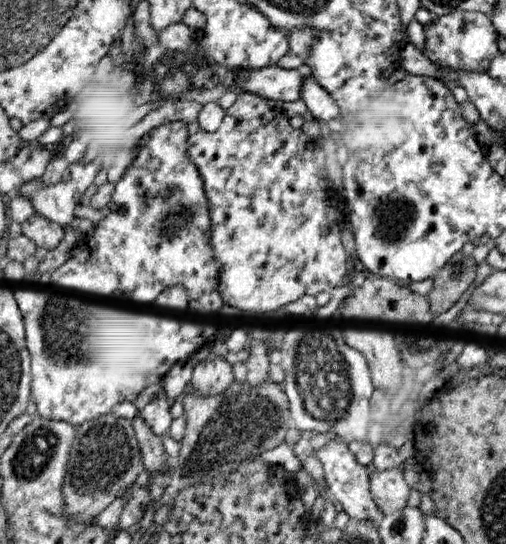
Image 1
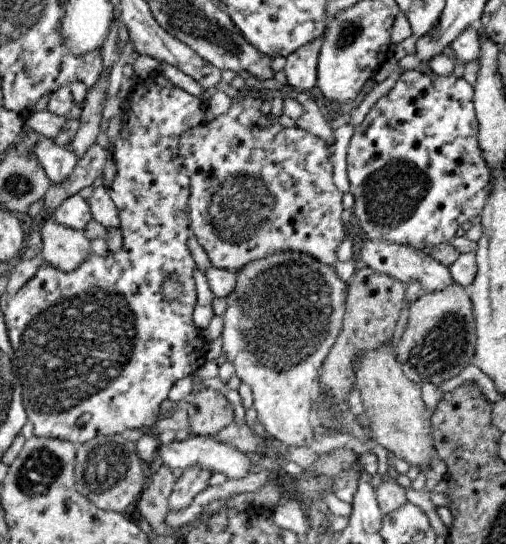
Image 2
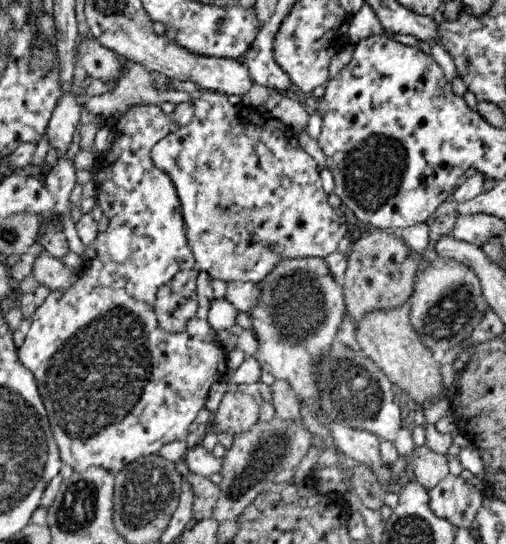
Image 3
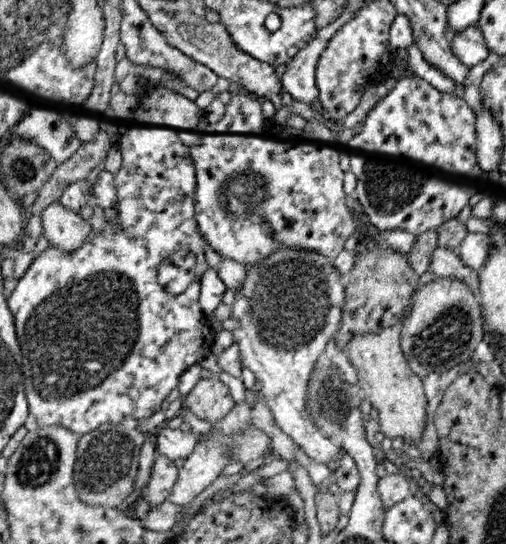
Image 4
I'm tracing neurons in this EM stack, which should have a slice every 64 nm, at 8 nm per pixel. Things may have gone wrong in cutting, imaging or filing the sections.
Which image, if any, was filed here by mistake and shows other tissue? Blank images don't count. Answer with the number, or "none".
none

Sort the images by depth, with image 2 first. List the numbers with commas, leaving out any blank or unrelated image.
2, 4, 3, 1

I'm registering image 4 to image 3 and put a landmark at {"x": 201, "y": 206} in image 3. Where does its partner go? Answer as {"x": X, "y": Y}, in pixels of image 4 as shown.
{"x": 218, "y": 183}

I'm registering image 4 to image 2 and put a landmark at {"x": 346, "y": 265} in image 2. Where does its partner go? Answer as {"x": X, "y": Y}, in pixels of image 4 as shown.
{"x": 349, "y": 251}

